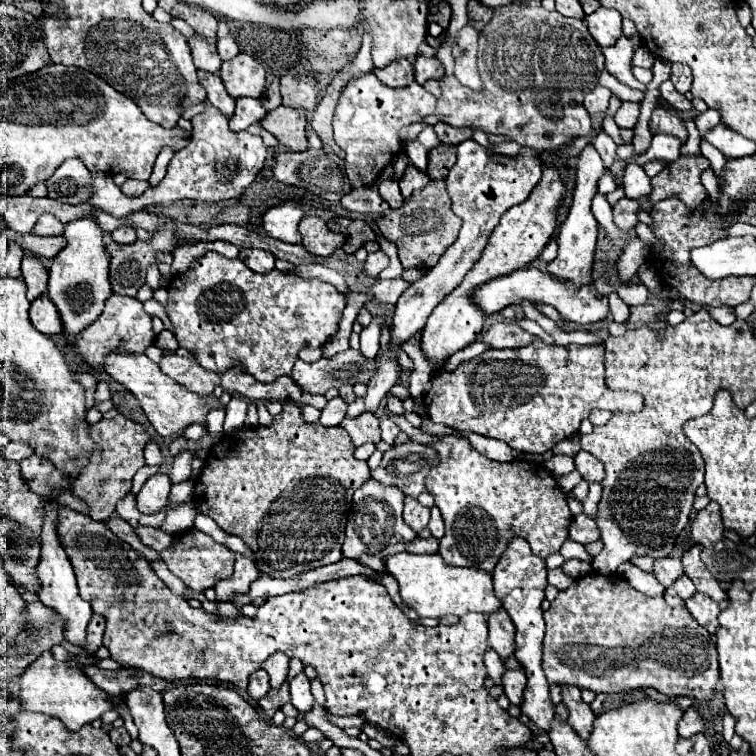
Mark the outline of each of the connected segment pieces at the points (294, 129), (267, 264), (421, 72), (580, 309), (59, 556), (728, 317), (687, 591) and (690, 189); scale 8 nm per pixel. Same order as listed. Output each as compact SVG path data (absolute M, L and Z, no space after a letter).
M277 107L269 111L265 119L261 119L263 129L273 133L281 145L289 151L307 151L307 137L305 137L305 111L293 107Z
M241 249L239 251L239 259L253 269L255 273L267 273L269 269L275 267L275 257L269 251L263 249Z
M419 55L415 59L415 81L425 83L427 79L441 79L445 69L441 67L441 61L437 57L423 57Z
M535 267L517 269L511 275L505 275L505 277L499 277L499 279L493 279L493 281L485 283L475 293L475 299L477 299L479 307L483 309L483 313L497 313L503 307L519 305L525 299L529 299L533 303L541 301L541 303L553 305L561 313L561 317L565 321L573 321L573 323L579 323L579 325L591 325L591 323L603 321L609 311L608 298L601 297L595 291L593 285L585 285L579 291L575 291L569 281L557 281L551 275L547 275L547 273L543 273L543 271L535 269Z
M45 503L45 521L43 521L43 529L41 529L41 557L39 557L39 565L35 569L35 575L39 579L37 597L43 605L55 609L67 621L65 639L71 645L81 647L85 643L85 627L87 627L93 611L91 611L89 603L85 599L81 599L81 595L77 591L73 567L65 555L65 549L61 549L61 541L57 539L57 513L59 513L57 503Z
M705 307L707 311L709 311L709 315L717 321L717 323L721 323L721 325L731 325L733 321L735 321L735 313L733 313L733 309L731 307Z
M681 575L681 579L677 579L677 583L673 583L673 587L665 589L665 593L669 593L669 595L677 595L677 597L681 597L681 599L691 597L693 591L697 593L693 581L691 581L687 575Z
M681 155L679 161L667 165L659 175L651 179L653 193L649 195L651 205L657 201L677 195L687 207L699 207L707 197L705 187L699 181L699 175L709 167L709 161L703 155Z

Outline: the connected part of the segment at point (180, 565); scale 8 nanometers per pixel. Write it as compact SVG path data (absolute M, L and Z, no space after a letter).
M197 529L189 531L189 535L173 535L173 545L161 555L165 555L165 565L169 571L193 591L205 591L209 587L215 587L217 581L229 579L233 575L234 552L221 543L215 543L209 535Z

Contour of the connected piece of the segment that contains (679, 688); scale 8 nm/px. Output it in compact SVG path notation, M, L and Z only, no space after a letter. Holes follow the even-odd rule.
M589 573L575 583L559 591L557 599L545 611L545 639L543 639L543 671L551 685L573 683L581 689L591 689L595 693L621 693L629 689L653 687L667 697L691 697L695 701L711 701L719 683L719 663L715 637L701 627L687 607L669 607L661 595L647 597L633 589L627 579L619 577L613 581L599 573ZM589 647L617 649L633 647L633 653L589 653Z

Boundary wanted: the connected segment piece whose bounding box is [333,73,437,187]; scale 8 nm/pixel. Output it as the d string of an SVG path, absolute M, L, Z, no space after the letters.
M365 73L347 83L335 107L333 133L335 143L345 149L345 173L353 187L367 187L375 183L379 173L401 151L403 141L397 135L399 129L431 115L435 111L435 101L437 99L415 81L407 87L393 89L385 87L373 73Z

